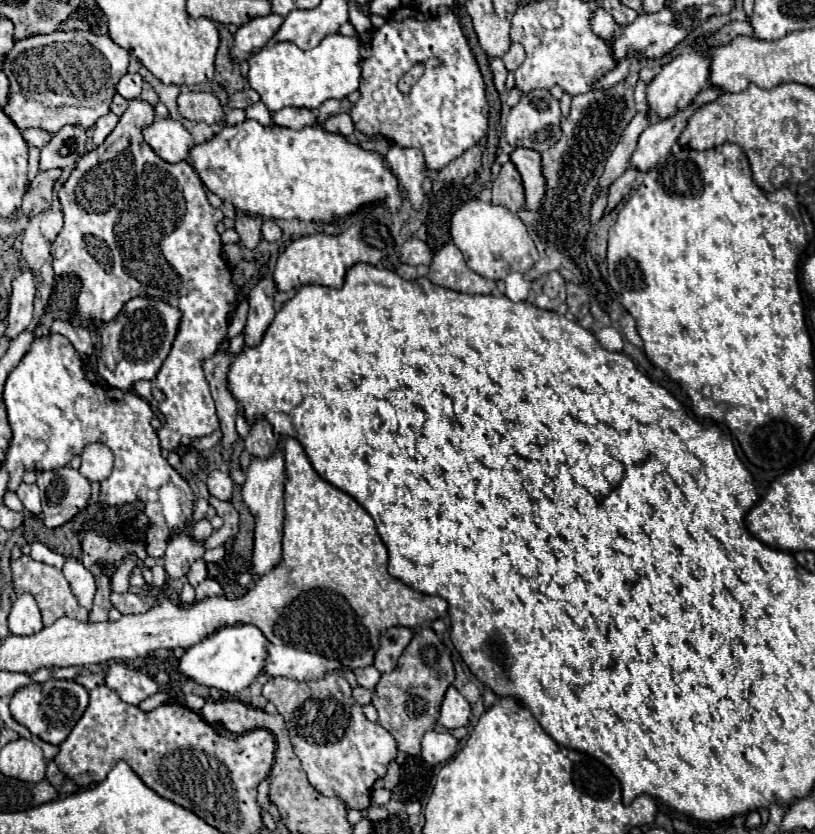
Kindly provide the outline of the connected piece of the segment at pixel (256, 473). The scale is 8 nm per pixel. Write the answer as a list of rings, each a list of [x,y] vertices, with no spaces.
[[[276,450],[272,458],[260,460],[254,458],[250,468],[246,470],[246,482],[242,486],[242,498],[250,508],[256,520],[254,532],[254,552],[252,552],[252,568],[250,574],[260,578],[268,574],[282,560],[282,522],[284,522],[284,458],[282,452]]]

